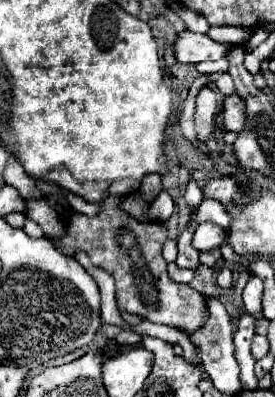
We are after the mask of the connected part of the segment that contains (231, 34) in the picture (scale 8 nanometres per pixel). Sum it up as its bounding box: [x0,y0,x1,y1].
[209,26,253,42]

